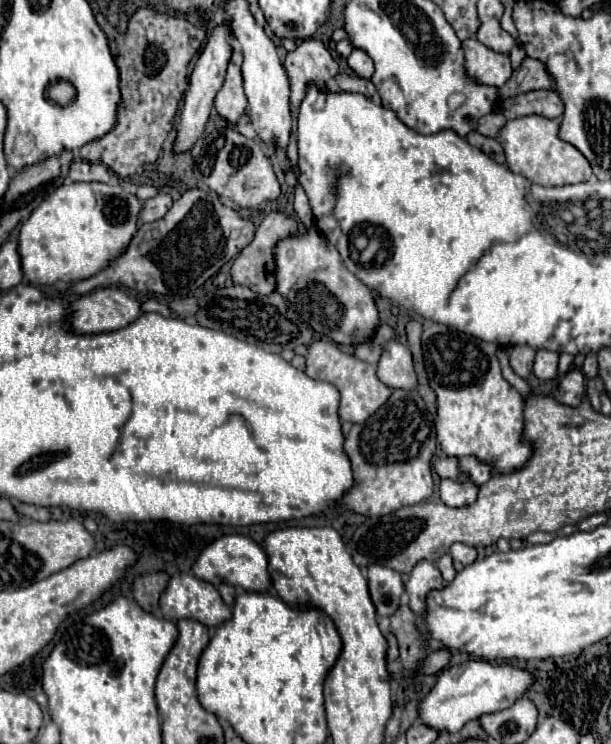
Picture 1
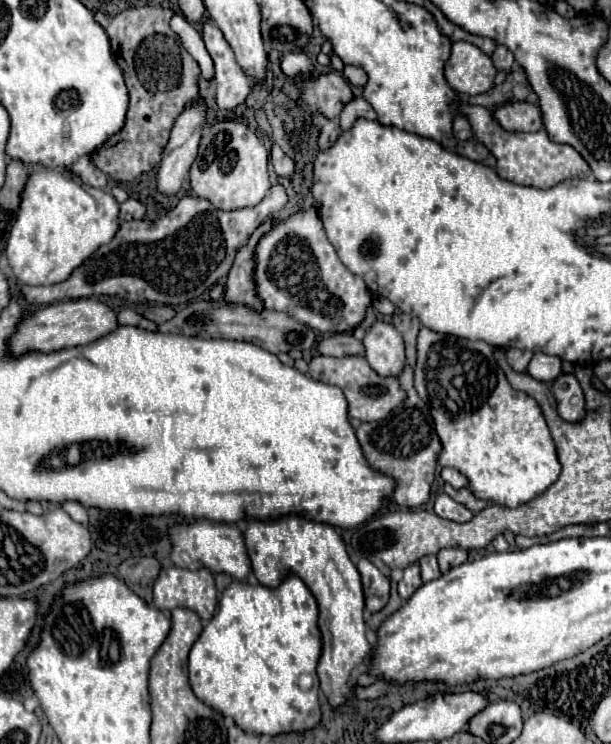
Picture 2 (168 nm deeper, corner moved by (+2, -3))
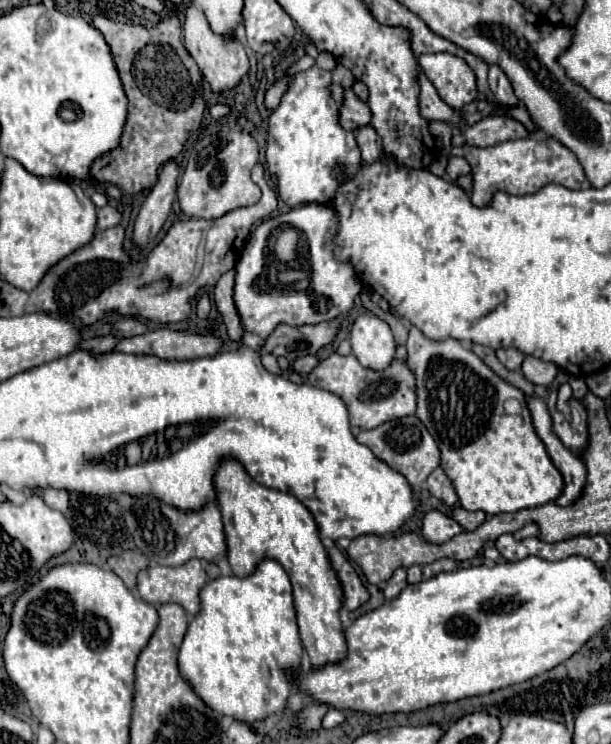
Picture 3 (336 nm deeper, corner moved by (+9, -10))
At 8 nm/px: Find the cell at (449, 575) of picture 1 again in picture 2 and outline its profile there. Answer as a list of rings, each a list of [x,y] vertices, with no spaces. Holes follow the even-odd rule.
[[[426,555],[426,557],[420,559],[420,573],[422,573],[422,581],[426,581],[426,579],[438,579],[440,571],[438,571],[436,555]]]

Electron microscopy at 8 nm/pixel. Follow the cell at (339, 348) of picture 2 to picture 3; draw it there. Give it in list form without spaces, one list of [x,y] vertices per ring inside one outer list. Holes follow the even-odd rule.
[[[307,354],[307,356],[303,356],[303,358],[299,358],[299,360],[295,360],[295,364],[293,364],[293,370],[297,372],[297,374],[301,374],[301,376],[305,376],[305,374],[309,374],[315,366],[319,364],[319,358],[317,356],[311,356],[311,354]]]

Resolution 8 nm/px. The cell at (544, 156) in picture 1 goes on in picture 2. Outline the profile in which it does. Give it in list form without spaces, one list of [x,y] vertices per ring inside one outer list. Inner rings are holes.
[[[460,99],[456,101],[456,107],[462,115],[468,117],[474,137],[496,157],[496,173],[502,179],[518,183],[518,185],[550,189],[564,179],[570,179],[570,177],[586,179],[592,175],[588,163],[582,159],[582,155],[574,147],[550,141],[544,129],[536,133],[510,133],[510,131],[502,131],[502,127],[494,123],[492,113],[486,111],[484,107],[468,105],[466,101],[460,103]]]

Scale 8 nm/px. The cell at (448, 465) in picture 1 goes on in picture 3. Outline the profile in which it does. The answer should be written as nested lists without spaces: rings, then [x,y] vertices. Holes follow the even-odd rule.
[[[461,506],[453,508],[453,518],[465,528],[465,530],[475,530],[483,520],[485,520],[485,512],[467,512]]]

